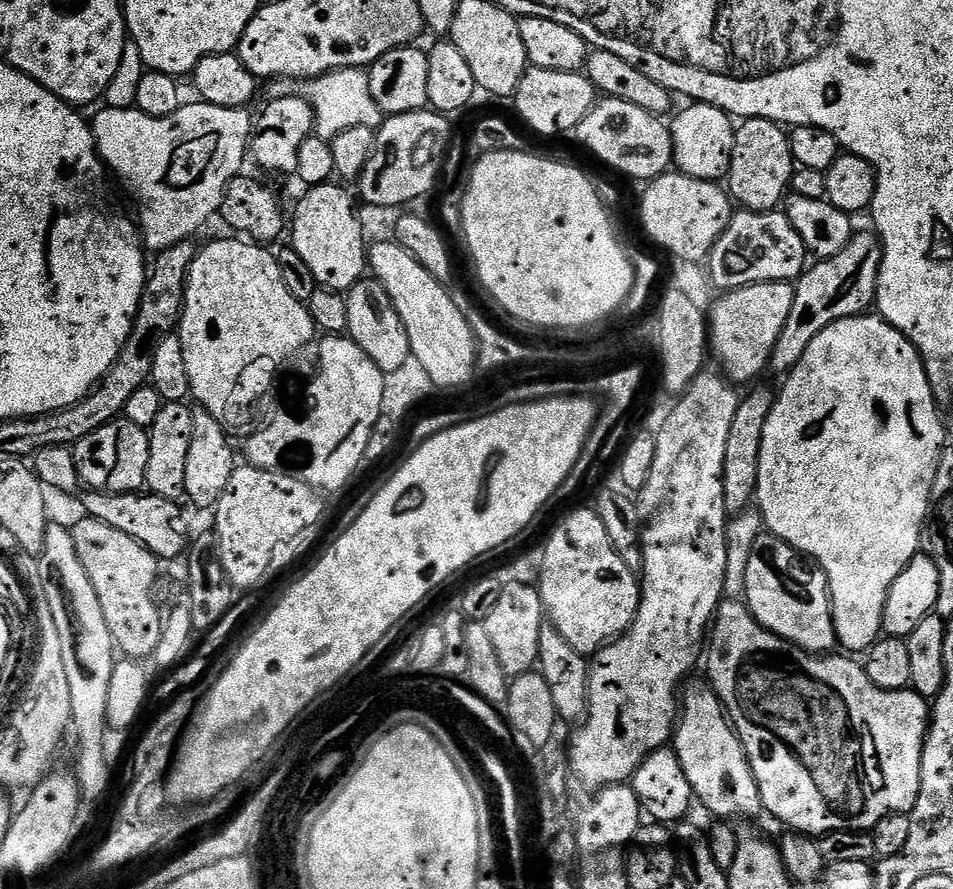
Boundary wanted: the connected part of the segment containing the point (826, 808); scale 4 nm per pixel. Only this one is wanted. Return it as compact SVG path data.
M740 598L725 599L716 609L714 623L710 628L710 643L706 648L707 683L711 684L712 689L716 691L716 697L723 702L724 711L728 713L728 719L736 730L736 736L742 742L744 753L750 762L750 770L758 782L763 811L769 812L774 819L781 820L786 826L785 829L802 832L805 836L813 838L822 837L828 832L868 832L878 822L882 822L882 818L911 813L920 789L922 750L930 723L929 701L919 692L908 688L882 690L882 686L874 686L874 682L870 682L870 674L866 674L864 665L859 659L848 654L836 655L805 652L803 648L798 648L778 634L766 630L754 619L747 603Z

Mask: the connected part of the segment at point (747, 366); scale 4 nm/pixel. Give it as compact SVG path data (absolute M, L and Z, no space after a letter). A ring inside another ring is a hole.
M791 283L751 284L745 288L725 291L724 296L708 316L708 339L710 352L720 365L719 371L733 385L751 385L755 376L760 376L771 365L778 334L790 318L790 306L794 306L795 287Z

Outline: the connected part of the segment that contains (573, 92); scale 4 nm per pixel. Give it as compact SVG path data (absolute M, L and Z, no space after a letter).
M529 67L524 73L522 82L516 88L514 103L516 112L536 132L544 136L556 136L559 132L571 133L586 118L586 114L597 103L598 93L596 87L588 80L587 75L580 72L559 72L558 70L546 70L545 68Z

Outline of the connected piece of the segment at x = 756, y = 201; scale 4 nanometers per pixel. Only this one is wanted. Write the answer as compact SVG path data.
M745 119L736 129L726 186L733 201L752 212L775 211L785 199L796 163L787 131L768 119Z

